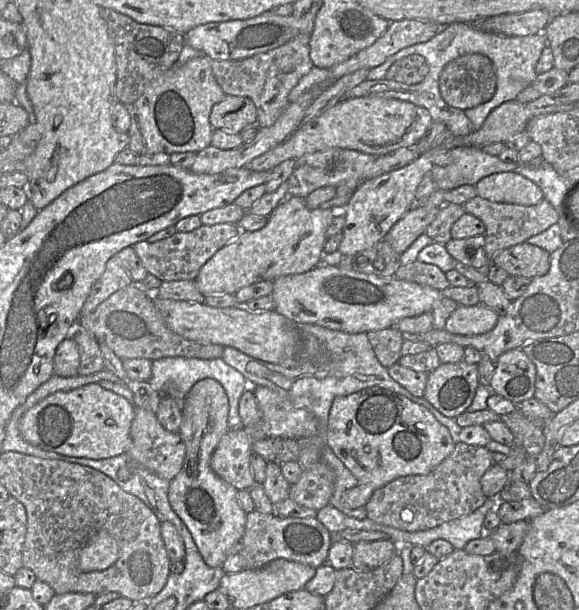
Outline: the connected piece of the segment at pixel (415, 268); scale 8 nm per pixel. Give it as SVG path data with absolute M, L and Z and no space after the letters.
M417 260L413 263L401 264L397 268L395 276L398 279L429 286L437 290L451 286L445 272L438 266Z

